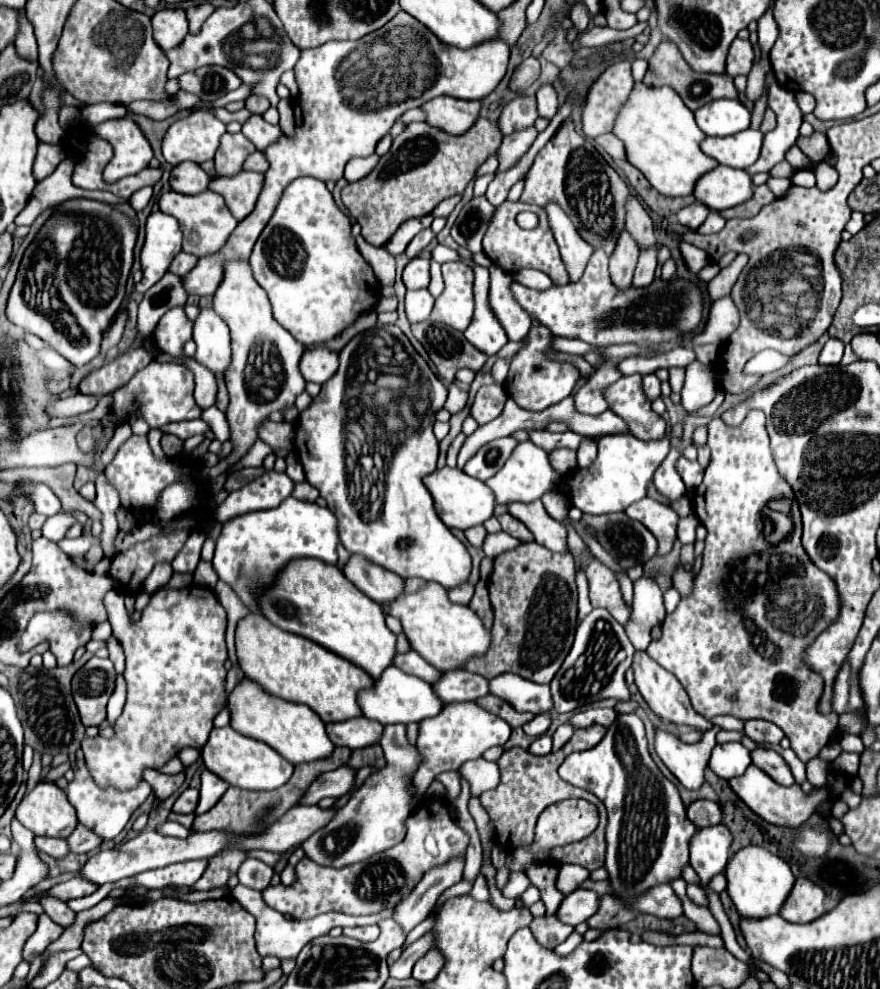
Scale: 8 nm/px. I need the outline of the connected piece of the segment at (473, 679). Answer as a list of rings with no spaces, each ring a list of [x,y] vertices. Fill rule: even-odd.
[[[467,670],[441,672],[441,678],[431,686],[441,702],[469,702],[489,694],[489,682]]]

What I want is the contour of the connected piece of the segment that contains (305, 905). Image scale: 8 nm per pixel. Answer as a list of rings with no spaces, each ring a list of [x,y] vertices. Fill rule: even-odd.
[[[431,800],[421,804],[407,820],[407,836],[397,846],[375,854],[373,858],[333,870],[327,866],[317,866],[303,858],[295,866],[295,882],[291,886],[279,884],[263,890],[263,900],[281,914],[291,914],[297,920],[315,918],[325,912],[343,914],[375,914],[383,908],[395,908],[417,882],[423,878],[425,870],[445,864],[453,856],[465,854],[469,836],[455,824],[451,808],[445,800]]]

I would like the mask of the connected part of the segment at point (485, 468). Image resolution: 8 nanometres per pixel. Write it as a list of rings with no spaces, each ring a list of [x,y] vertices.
[[[505,436],[505,438],[497,438],[497,440],[491,440],[487,444],[483,444],[477,454],[473,454],[469,458],[469,462],[465,464],[465,472],[477,480],[487,480],[491,476],[495,476],[501,468],[503,468],[503,462],[511,456],[511,452],[515,450],[519,442],[513,438],[513,436]]]

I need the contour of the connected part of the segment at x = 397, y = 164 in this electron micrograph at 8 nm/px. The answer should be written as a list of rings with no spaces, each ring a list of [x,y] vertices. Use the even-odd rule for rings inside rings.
[[[479,118],[463,136],[445,134],[427,122],[413,122],[403,134],[393,138],[389,154],[379,160],[367,178],[343,188],[341,200],[361,224],[363,238],[373,246],[385,246],[405,220],[431,214],[441,200],[463,194],[477,168],[499,148],[501,138],[497,122],[487,118]]]

